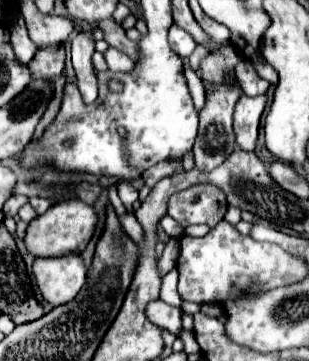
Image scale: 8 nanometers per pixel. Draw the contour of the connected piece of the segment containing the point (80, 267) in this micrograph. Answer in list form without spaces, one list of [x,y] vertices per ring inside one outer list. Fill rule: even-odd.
[[[80,254],[58,258],[36,258],[32,264],[44,302],[58,306],[70,302],[86,282],[86,264]]]

